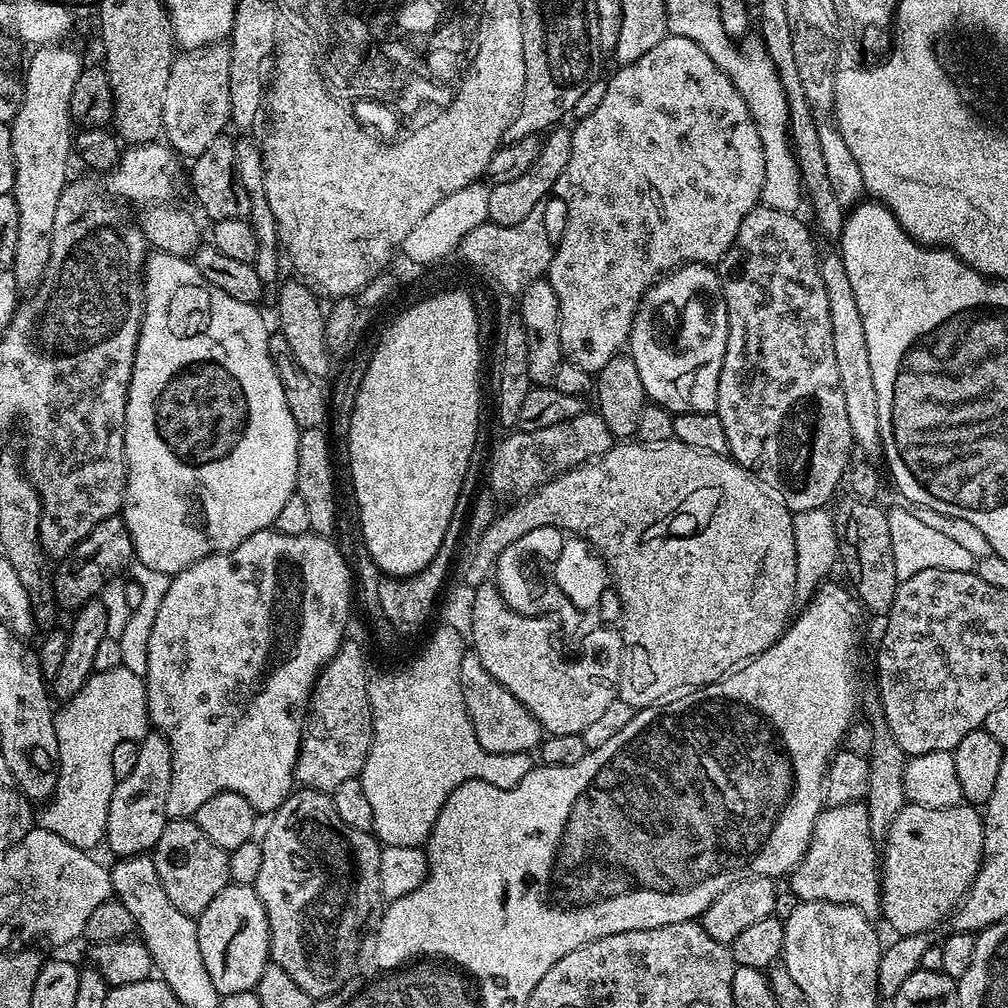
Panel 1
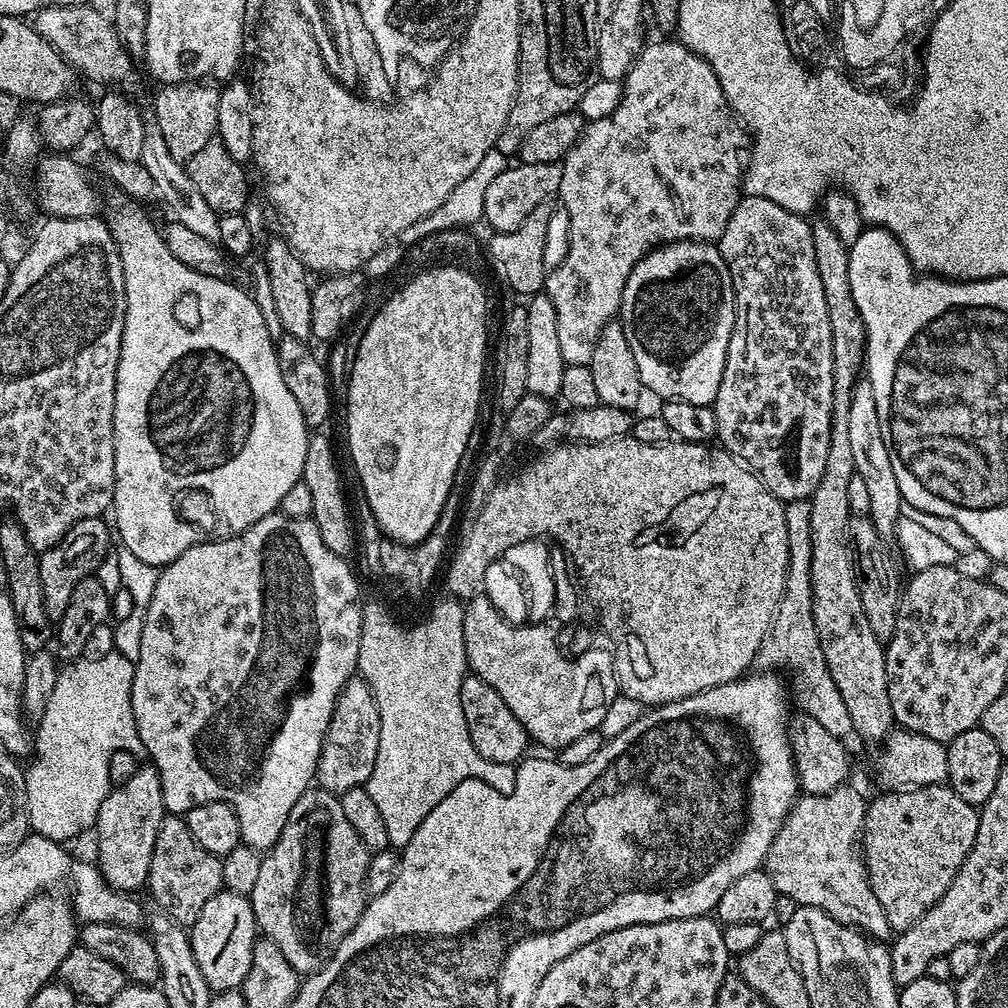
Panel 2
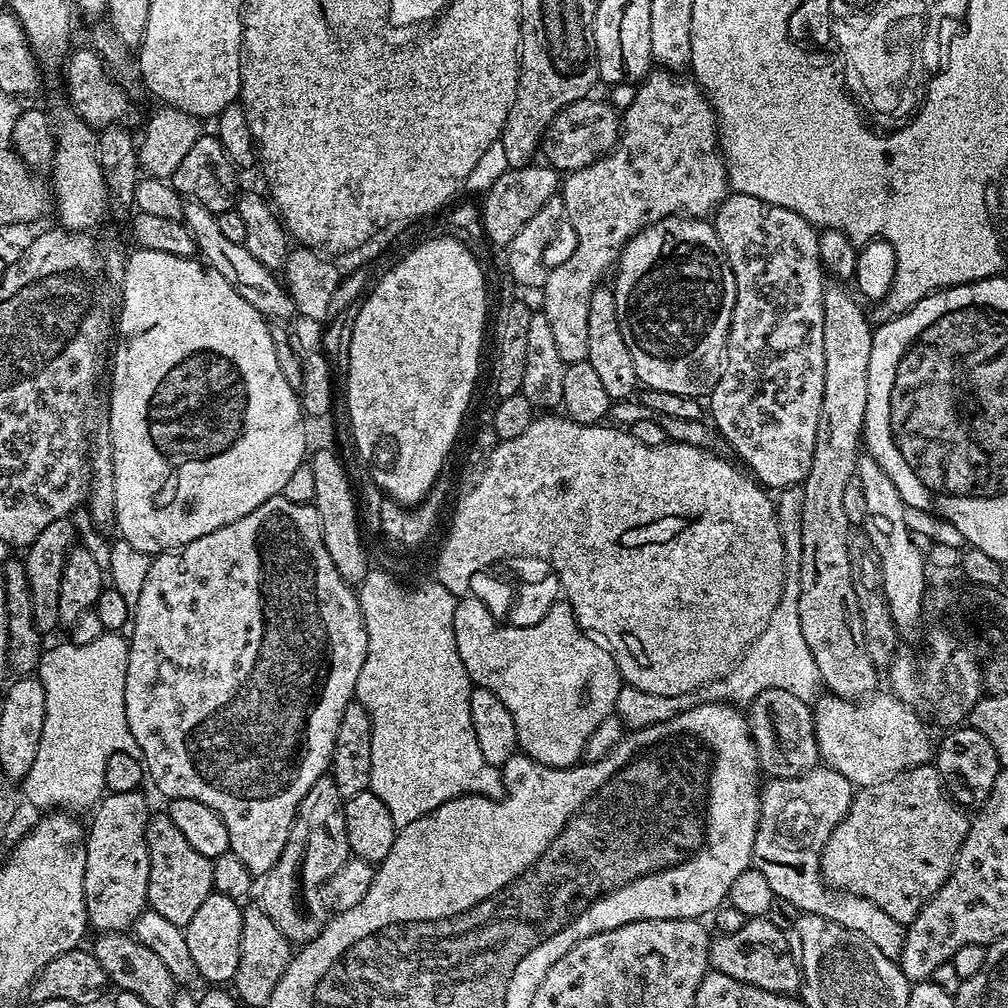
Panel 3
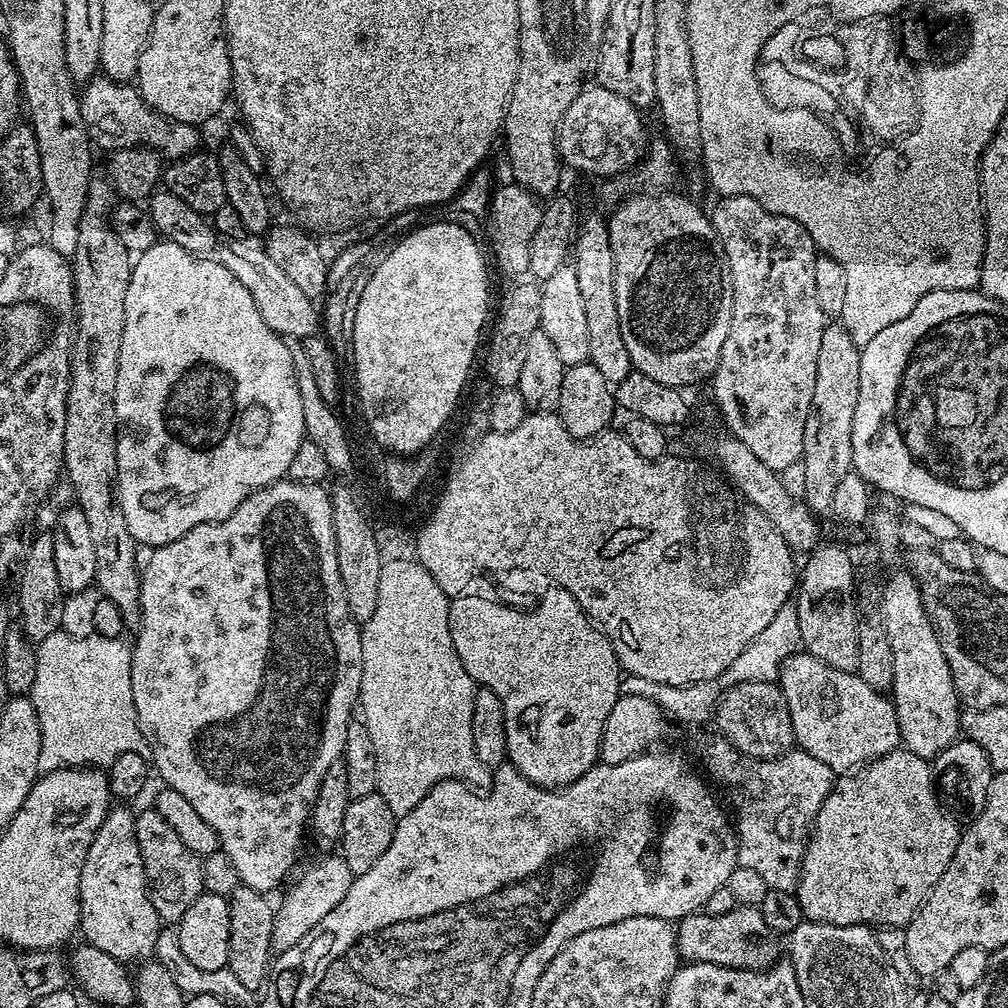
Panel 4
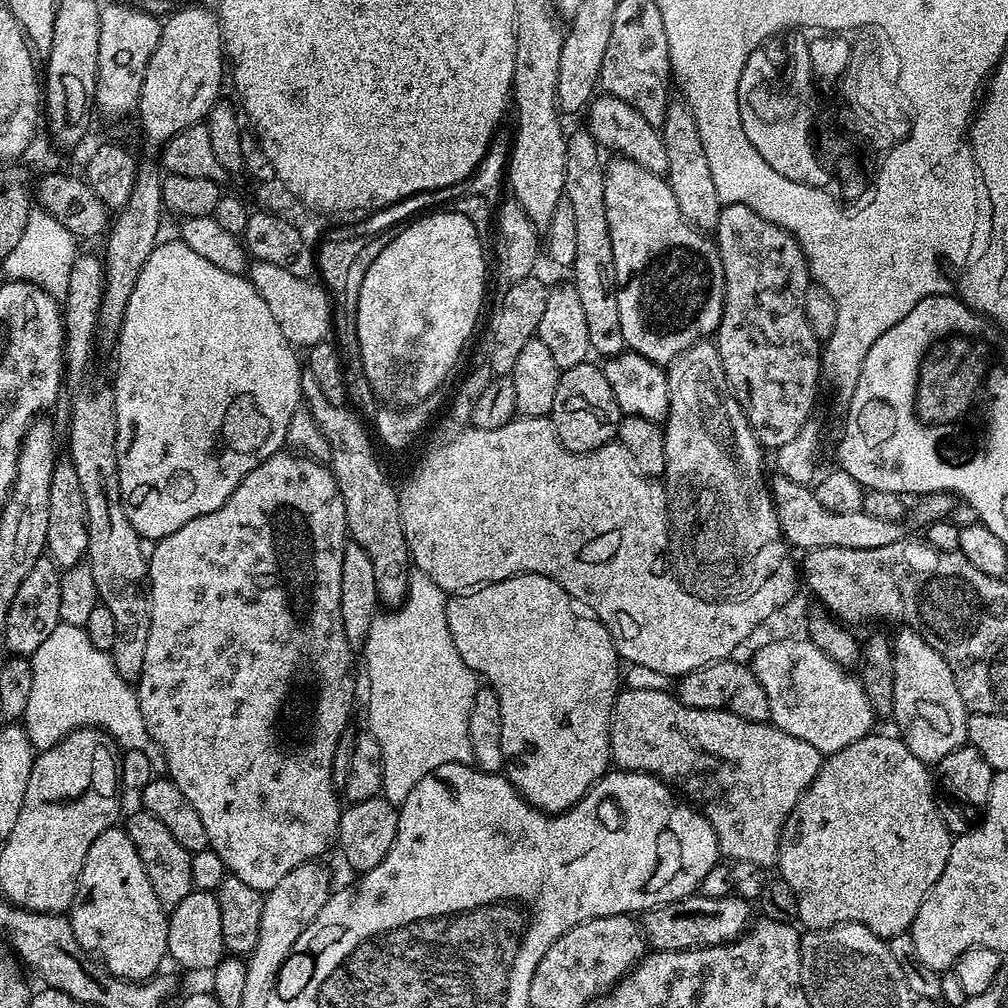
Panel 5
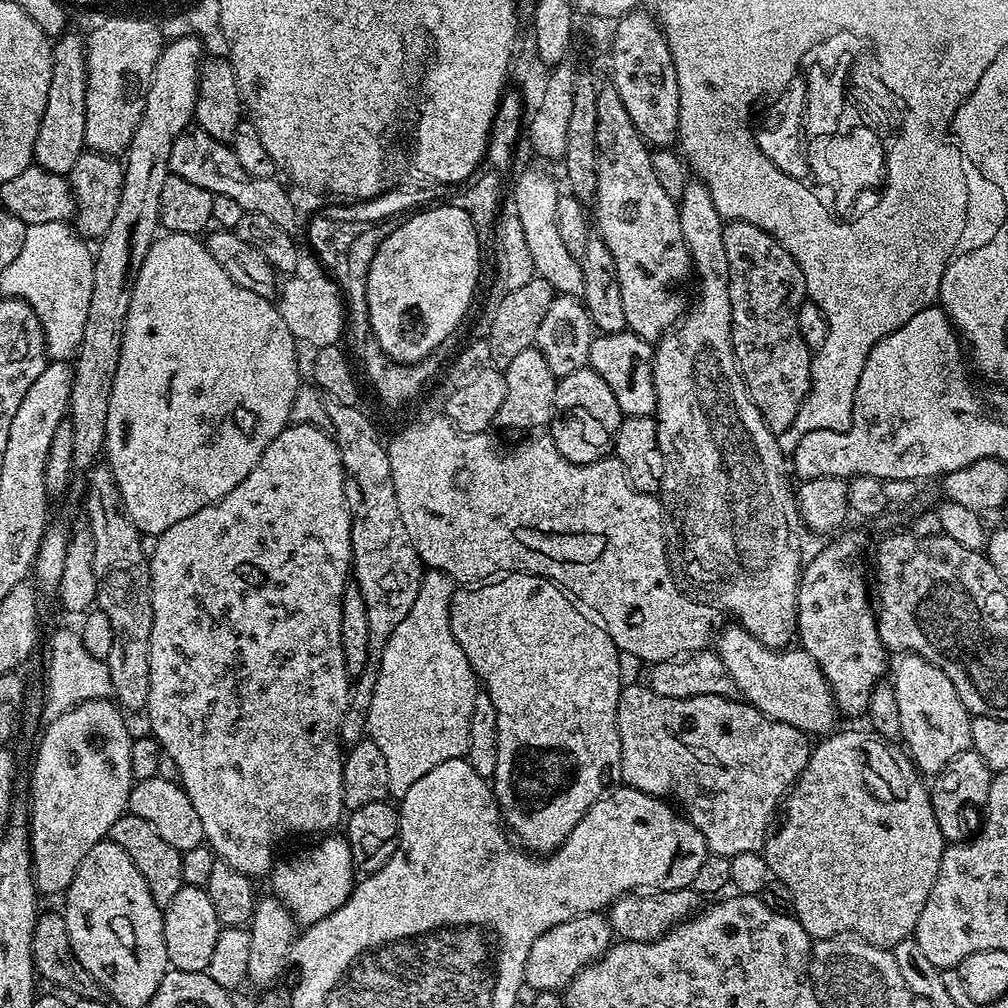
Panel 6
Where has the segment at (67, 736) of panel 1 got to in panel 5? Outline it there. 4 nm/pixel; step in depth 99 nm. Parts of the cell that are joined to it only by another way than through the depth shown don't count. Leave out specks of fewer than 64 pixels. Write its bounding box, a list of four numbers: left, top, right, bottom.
[22,623,167,778]

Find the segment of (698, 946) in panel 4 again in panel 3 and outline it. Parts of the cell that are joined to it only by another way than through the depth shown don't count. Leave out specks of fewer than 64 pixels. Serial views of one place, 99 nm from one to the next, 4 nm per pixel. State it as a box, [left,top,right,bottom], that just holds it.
[708,916,800,994]

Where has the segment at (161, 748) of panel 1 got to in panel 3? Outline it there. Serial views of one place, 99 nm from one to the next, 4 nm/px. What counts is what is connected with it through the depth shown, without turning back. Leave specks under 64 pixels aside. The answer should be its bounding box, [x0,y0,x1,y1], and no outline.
[84,791,150,933]

